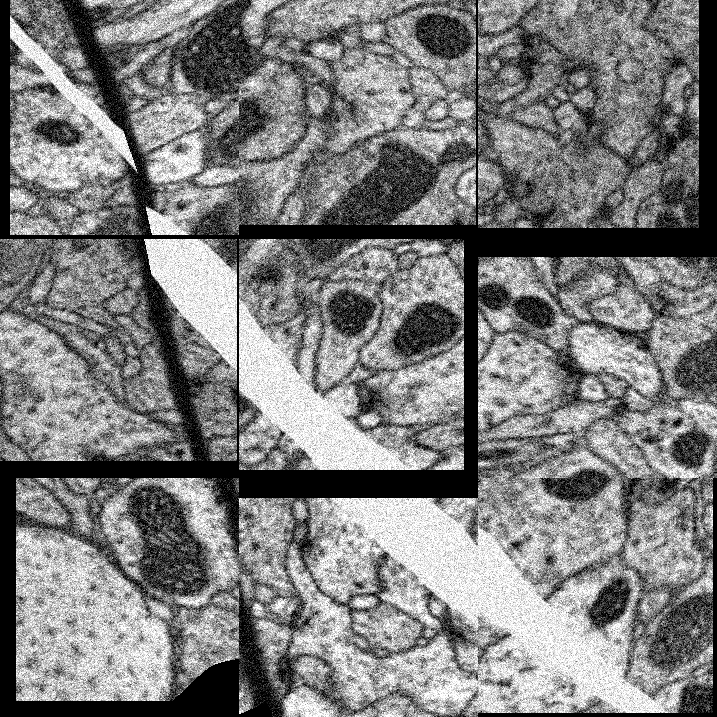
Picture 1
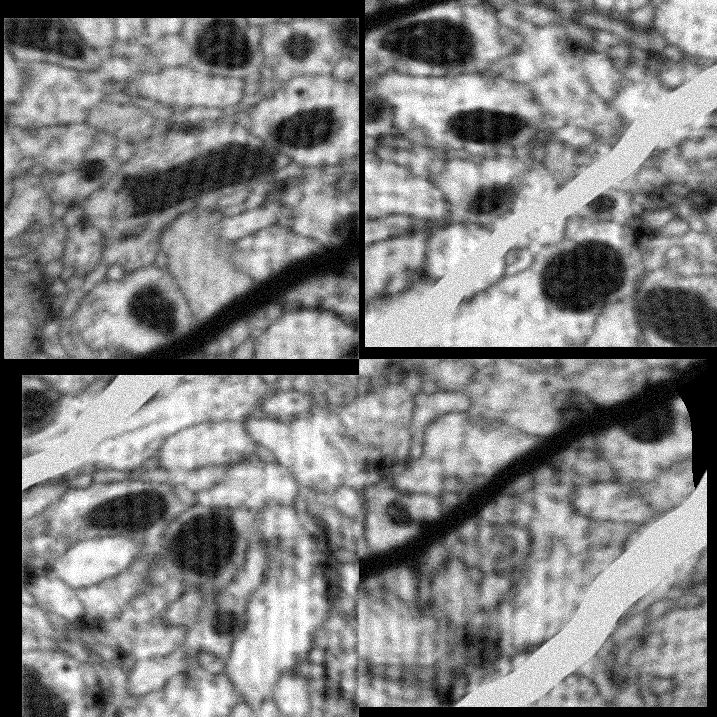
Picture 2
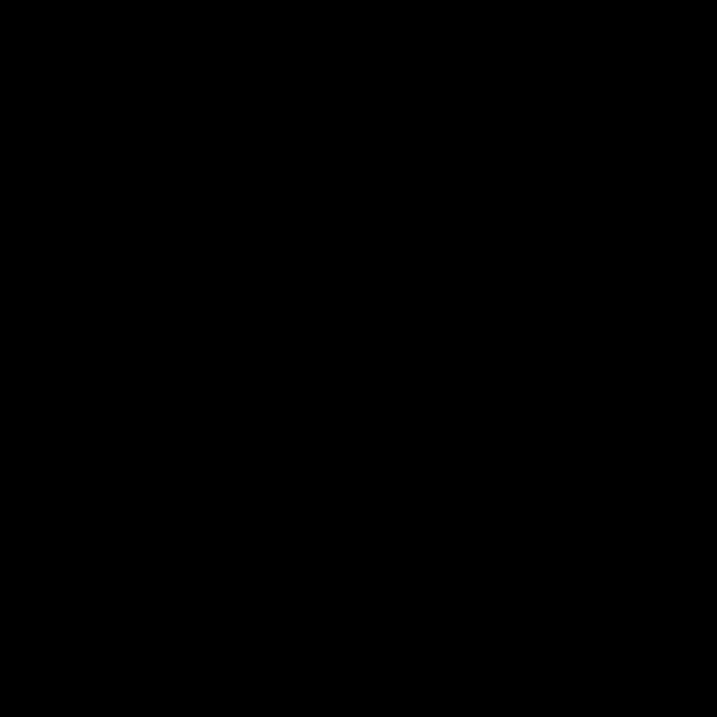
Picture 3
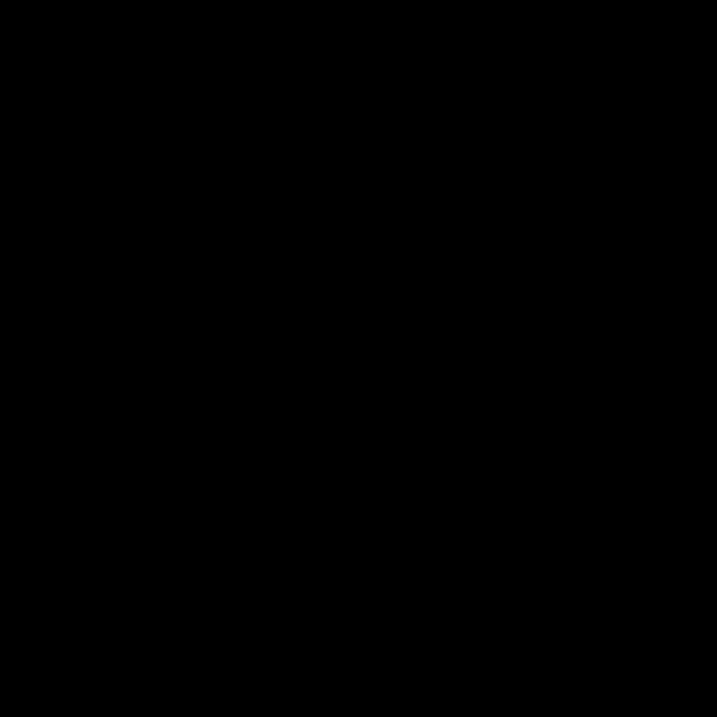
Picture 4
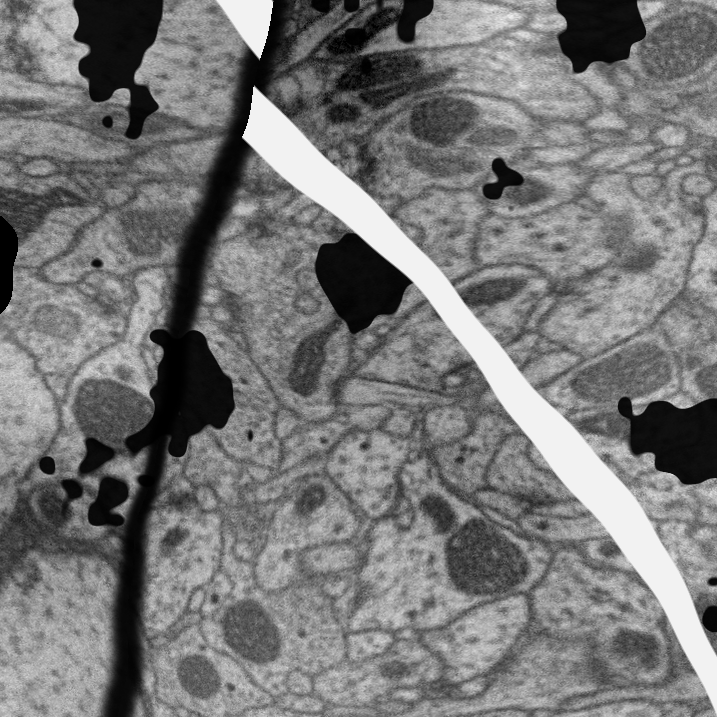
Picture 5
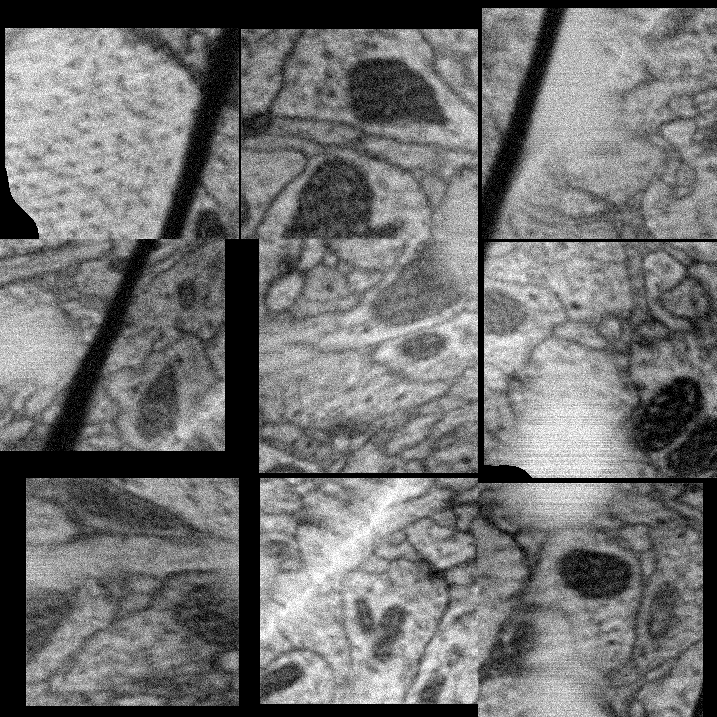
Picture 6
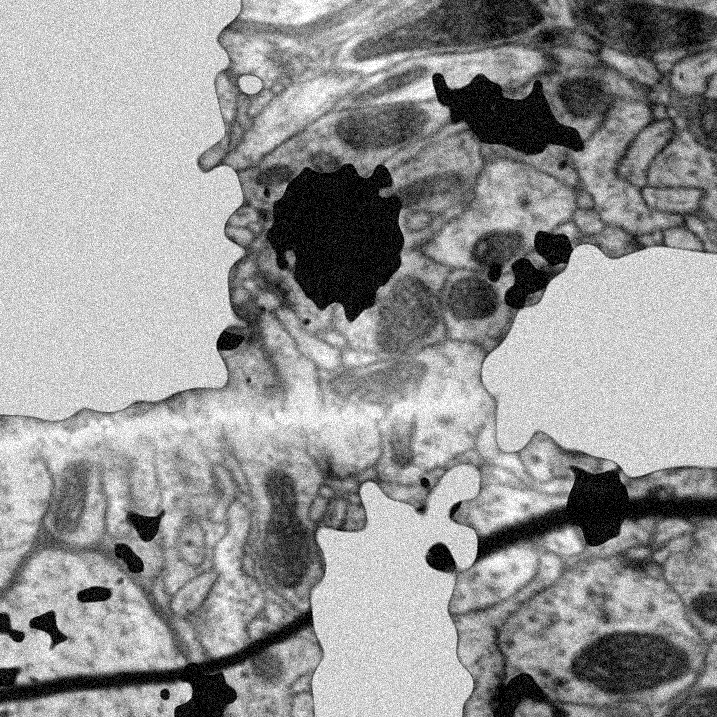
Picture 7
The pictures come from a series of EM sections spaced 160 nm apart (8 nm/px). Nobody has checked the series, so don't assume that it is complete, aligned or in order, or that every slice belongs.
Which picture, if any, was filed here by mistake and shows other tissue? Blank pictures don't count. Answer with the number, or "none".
2

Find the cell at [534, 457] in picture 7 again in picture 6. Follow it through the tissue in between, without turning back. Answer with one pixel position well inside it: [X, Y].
[322, 293]

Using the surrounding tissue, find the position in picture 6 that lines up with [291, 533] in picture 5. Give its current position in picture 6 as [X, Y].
[575, 185]

